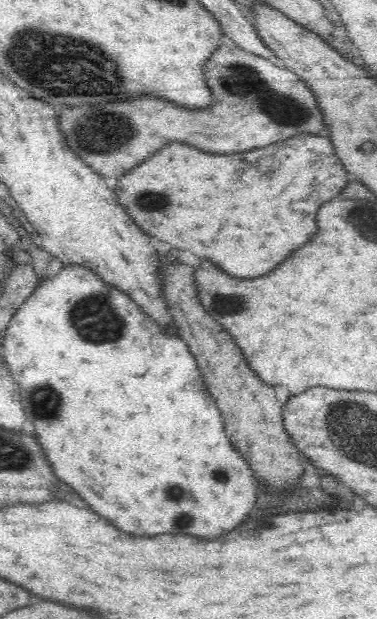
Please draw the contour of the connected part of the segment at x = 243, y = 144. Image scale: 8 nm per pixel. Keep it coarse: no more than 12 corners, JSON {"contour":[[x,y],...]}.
{"contour":[[225,43],[202,111],[142,96],[55,106],[113,189],[172,142],[236,154],[320,134],[286,66]]}

